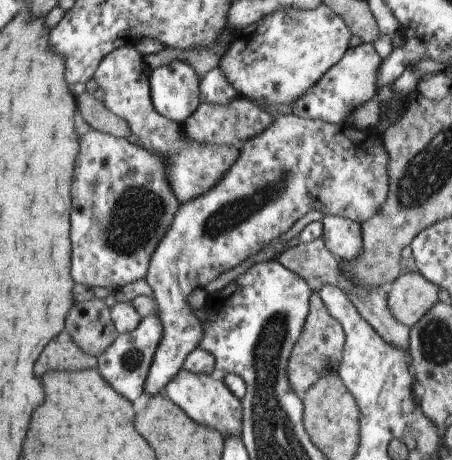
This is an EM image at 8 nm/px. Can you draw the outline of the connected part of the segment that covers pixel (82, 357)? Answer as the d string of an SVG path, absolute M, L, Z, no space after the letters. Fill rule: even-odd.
M63 330L37 356L33 364L35 378L41 378L47 370L80 371L95 369L96 357L84 353Z

